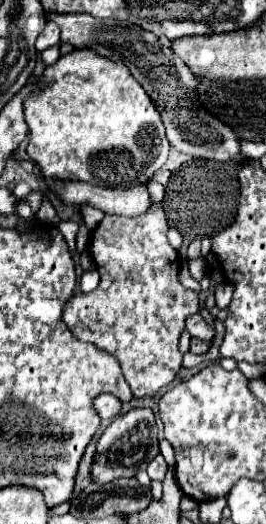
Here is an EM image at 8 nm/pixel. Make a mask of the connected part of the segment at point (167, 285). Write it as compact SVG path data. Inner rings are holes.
M152 205L152 211L134 219L104 215L100 225L92 231L88 247L88 253L100 273L100 285L92 293L74 293L62 311L62 321L78 341L98 345L100 351L118 359L134 397L154 395L176 379L182 369L182 353L178 349L180 335L186 329L186 319L200 309L198 291L186 289L178 279L180 255L166 239L168 229L170 225L160 205Z

